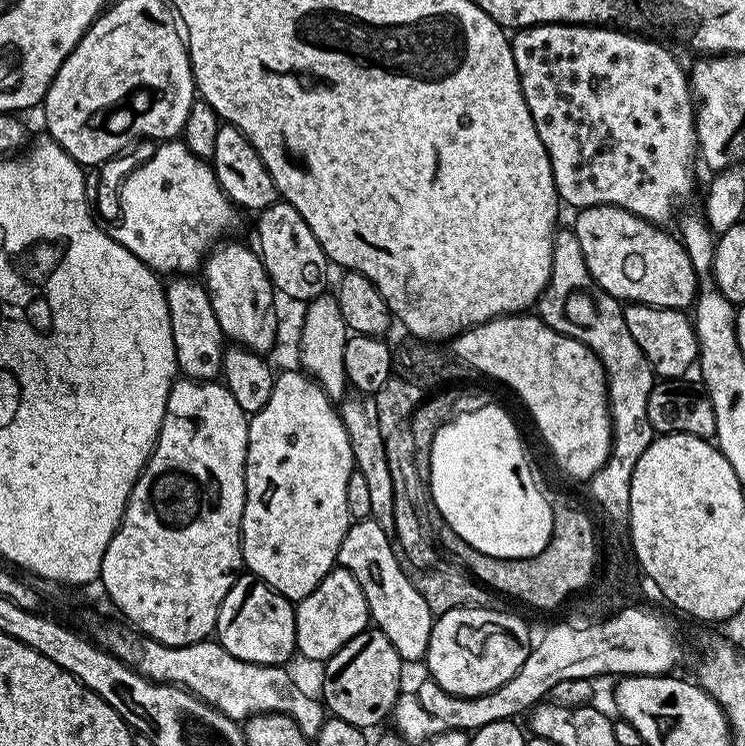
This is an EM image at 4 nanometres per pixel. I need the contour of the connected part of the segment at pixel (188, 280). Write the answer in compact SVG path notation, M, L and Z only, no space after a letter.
M176 274L167 281L164 293L170 310L170 330L174 334L174 354L177 369L189 380L212 382L220 376L224 361L225 334L214 318L214 306L210 306L208 289L199 279L188 274Z

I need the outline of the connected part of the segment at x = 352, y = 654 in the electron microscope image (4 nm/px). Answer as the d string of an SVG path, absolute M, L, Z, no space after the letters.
M369 626L350 638L350 642L334 653L323 668L322 703L335 719L350 722L350 726L371 730L375 724L393 715L396 699L402 691L400 675L406 664L400 659L398 650L390 646L390 638L386 638L386 634L382 634L375 626Z

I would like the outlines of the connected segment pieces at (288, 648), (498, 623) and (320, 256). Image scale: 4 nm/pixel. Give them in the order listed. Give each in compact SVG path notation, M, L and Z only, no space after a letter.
M237 575L230 594L226 594L218 610L214 636L223 648L230 650L230 654L234 654L234 658L242 658L246 662L255 664L287 665L289 663L287 660L296 652L296 610L293 601L287 600L285 596L275 592L269 584L254 575Z
M459 608L435 617L426 657L427 675L455 696L481 696L502 686L526 662L528 624L511 610Z
M277 202L259 213L257 220L260 220L256 224L256 240L260 243L258 255L272 280L273 289L281 297L289 296L301 302L321 295L325 291L324 283L328 280L330 261L318 238L314 238L310 226L306 226L302 214L298 214L294 206Z

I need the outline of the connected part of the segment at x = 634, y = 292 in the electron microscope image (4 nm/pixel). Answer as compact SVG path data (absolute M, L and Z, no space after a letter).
M590 206L575 213L574 231L578 246L582 246L582 258L586 258L586 270L602 290L606 290L615 300L633 304L648 304L651 308L675 308L688 310L693 307L698 295L698 277L683 243L672 236L661 225L638 218L618 206Z

